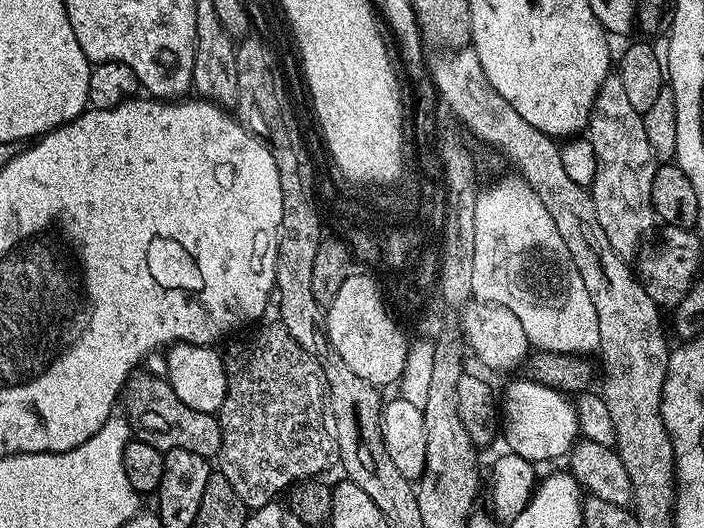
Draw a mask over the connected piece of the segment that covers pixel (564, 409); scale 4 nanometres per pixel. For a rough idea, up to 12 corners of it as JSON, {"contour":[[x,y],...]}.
{"contour":[[521,378],[502,392],[507,449],[565,457],[579,413],[565,393]]}

